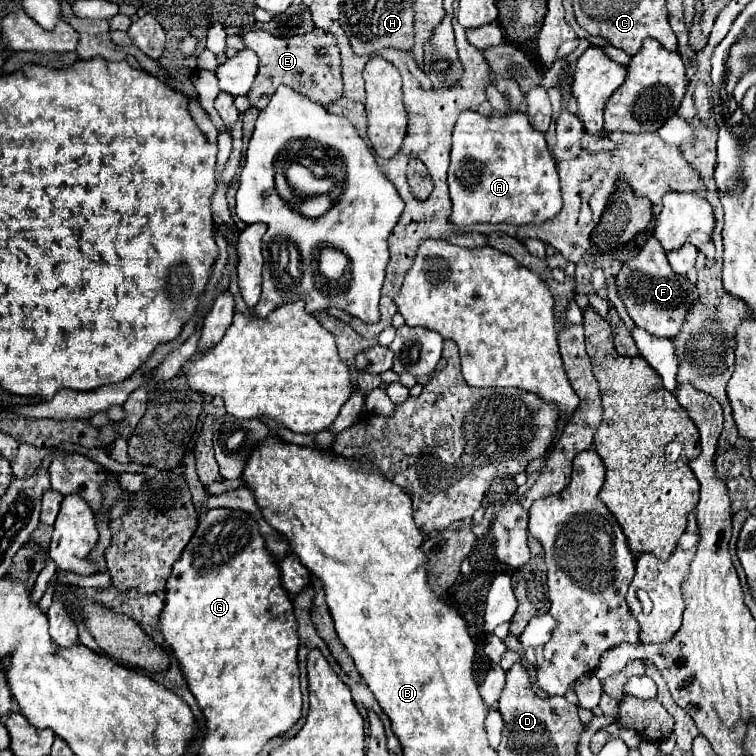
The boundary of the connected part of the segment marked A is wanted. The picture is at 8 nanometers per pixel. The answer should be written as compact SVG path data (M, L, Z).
M463 111L457 119L457 125L453 129L453 149L451 149L451 165L449 165L449 197L451 197L451 215L449 221L457 227L457 229L465 229L469 225L475 223L509 223L509 225L539 225L551 217L555 217L561 211L561 189L559 189L559 175L557 175L557 165L555 159L551 155L551 151L547 149L545 143L545 135L535 131L527 119L525 113L507 113L507 115L493 115L493 117L485 117L477 111Z

